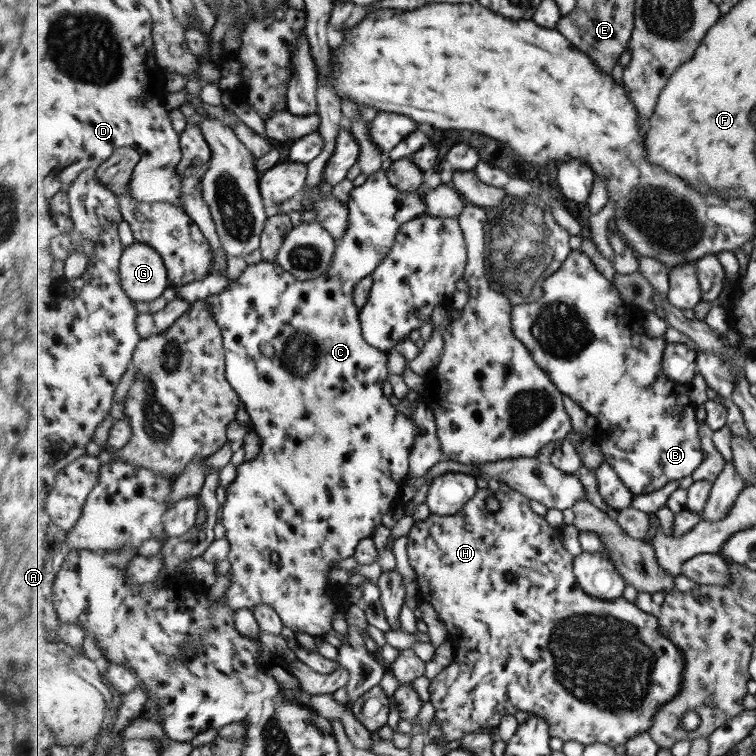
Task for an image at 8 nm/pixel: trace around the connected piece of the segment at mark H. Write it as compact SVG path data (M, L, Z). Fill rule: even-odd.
M495 485L479 489L475 497L458 514L452 516L431 514L427 520L417 521L411 527L407 535L406 549L410 566L416 572L417 597L419 601L425 601L434 608L447 627L447 639L455 648L453 661L430 680L428 688L429 702L436 710L436 722L440 724L444 741L460 740L467 734L483 728L496 728L508 714L517 714L519 710L524 710L532 716L546 718L550 723L553 738L560 738L564 742L575 740L585 746L601 742L615 748L621 744L626 745L632 738L646 730L650 731L655 722L655 715L681 692L686 671L686 656L662 634L657 614L645 612L623 597L608 601L595 598L584 591L574 572L575 556L565 547L563 534L564 530L551 526L543 516L531 510L529 497L521 490L510 489L505 494L496 490ZM494 495L500 501L497 512L491 512L485 502L489 496Z

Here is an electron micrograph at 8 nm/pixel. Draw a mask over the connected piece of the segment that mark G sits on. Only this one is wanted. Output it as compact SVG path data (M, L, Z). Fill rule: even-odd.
M139 241L123 251L121 275L122 287L134 302L151 302L171 286L162 254Z

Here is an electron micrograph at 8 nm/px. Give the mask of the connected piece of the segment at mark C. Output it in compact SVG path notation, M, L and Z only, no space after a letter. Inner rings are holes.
M379 170L359 186L351 191L351 200L348 202L350 210L349 224L345 236L336 239L336 251L331 266L325 273L309 280L299 280L294 274L287 272L279 263L261 260L249 265L237 279L229 280L225 290L217 295L207 297L211 312L222 327L222 335L226 349L226 377L234 386L234 389L242 399L243 405L251 415L253 429L259 433L262 440L261 452L253 459L245 461L238 466L237 478L226 487L226 500L222 505L221 523L226 527L226 540L231 544L229 562L231 562L231 581L227 588L226 601L233 610L242 608L252 609L263 603L270 604L282 618L284 626L293 632L305 632L315 636L323 636L332 630L336 612L348 612L351 607L346 600L342 587L331 585L328 580L331 574L331 564L346 558L353 557L357 553L357 544L365 538L373 535L373 530L383 525L383 516L389 514L399 504L398 498L405 480L410 474L410 458L413 456L415 439L418 437L418 426L414 423L412 415L402 414L389 402L389 397L383 392L383 384L389 382L389 366L387 366L387 352L379 350L379 347L371 346L362 333L361 310L356 306L354 290L366 276L379 268L382 260L385 260L393 245L402 224L412 218L422 216L428 209L426 195L421 198L415 190L403 192L391 184L387 171ZM263 344L271 344L274 355L267 356L263 352Z

